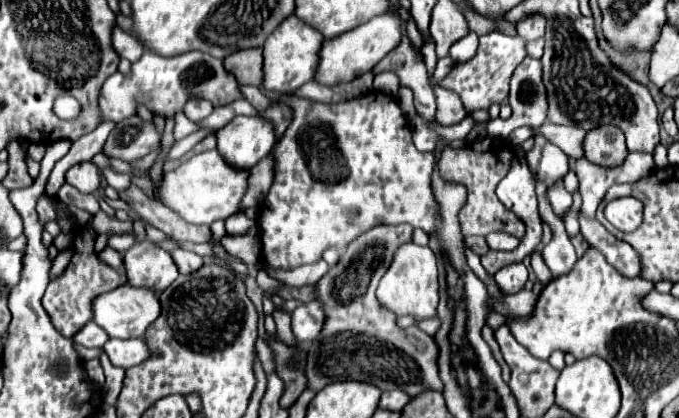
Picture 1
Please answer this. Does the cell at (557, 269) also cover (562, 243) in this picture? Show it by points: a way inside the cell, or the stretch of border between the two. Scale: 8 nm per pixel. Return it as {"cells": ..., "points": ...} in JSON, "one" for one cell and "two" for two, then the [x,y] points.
{"cells":"one","points":[[556,256]]}

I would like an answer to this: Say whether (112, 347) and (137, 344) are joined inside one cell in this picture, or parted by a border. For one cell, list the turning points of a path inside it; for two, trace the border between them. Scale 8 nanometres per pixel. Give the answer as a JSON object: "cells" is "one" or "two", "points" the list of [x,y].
{"cells":"one","points":[[124,346]]}

